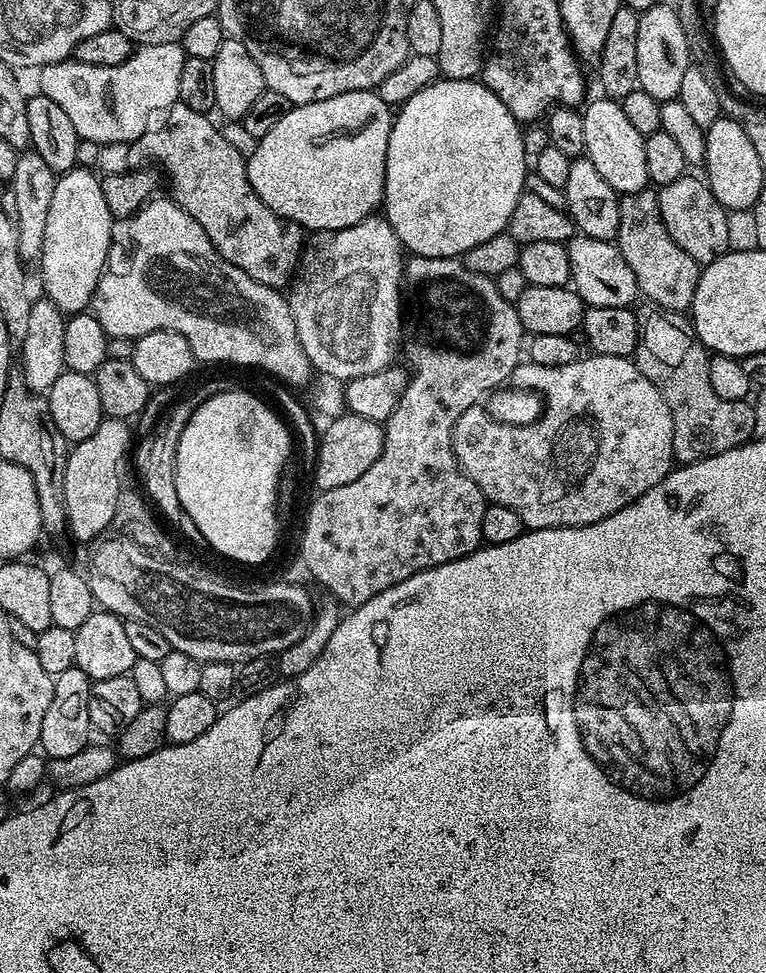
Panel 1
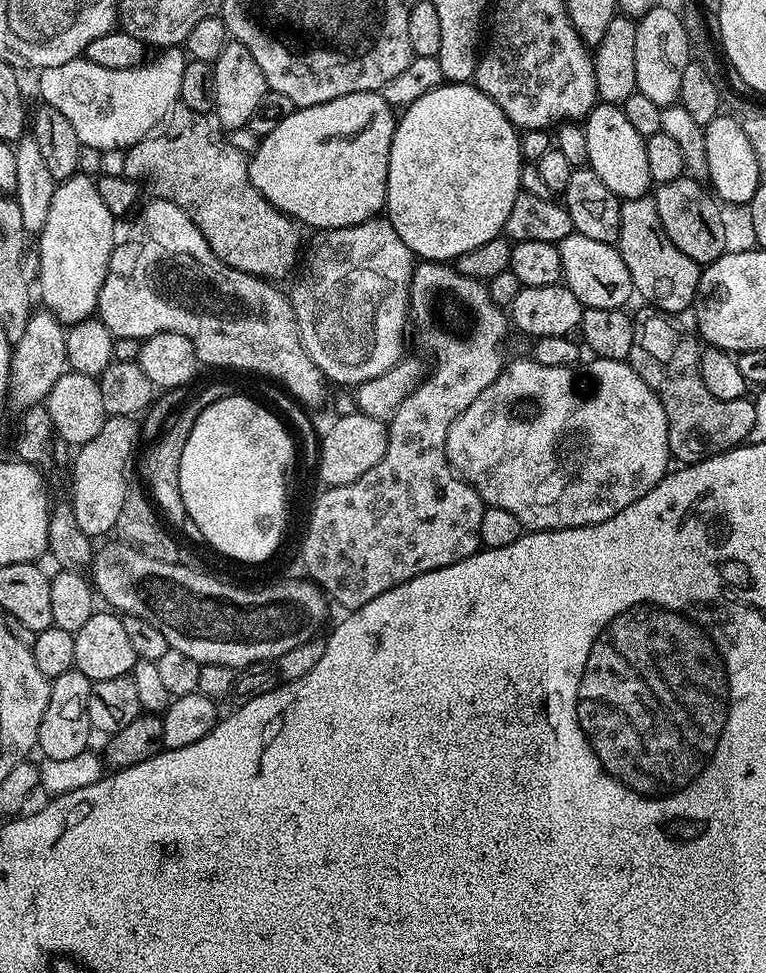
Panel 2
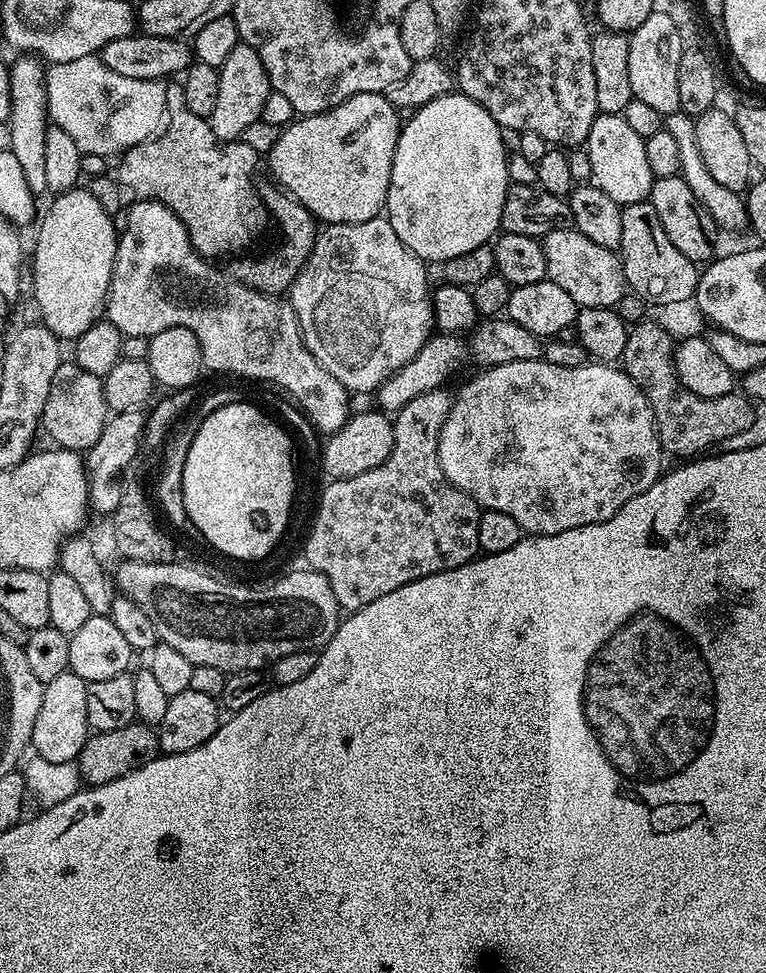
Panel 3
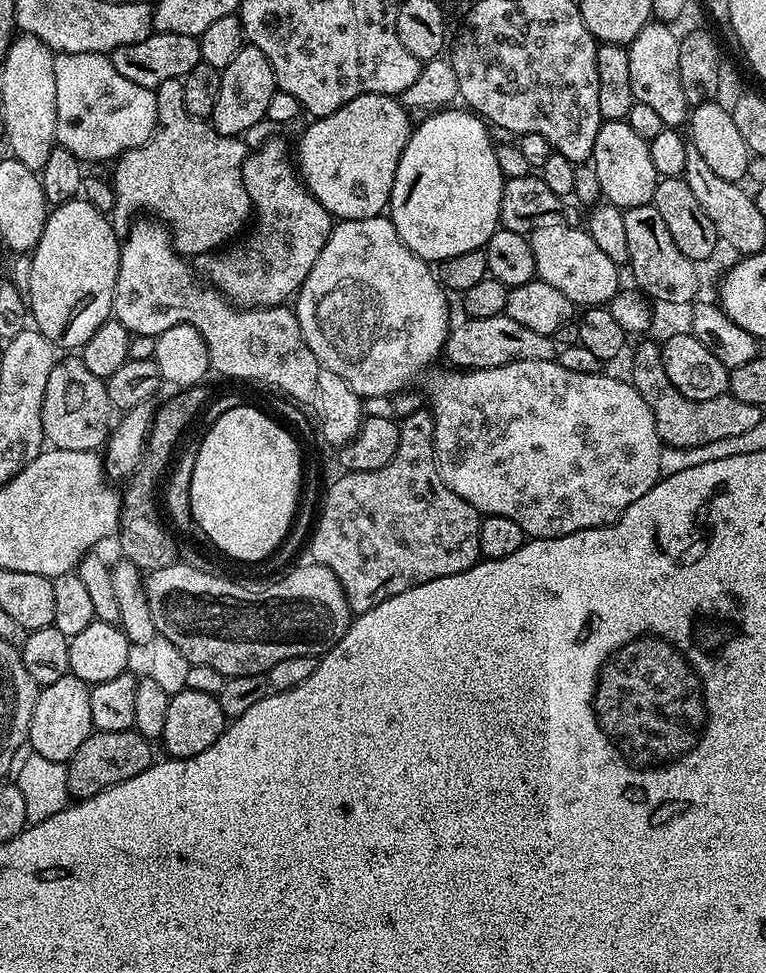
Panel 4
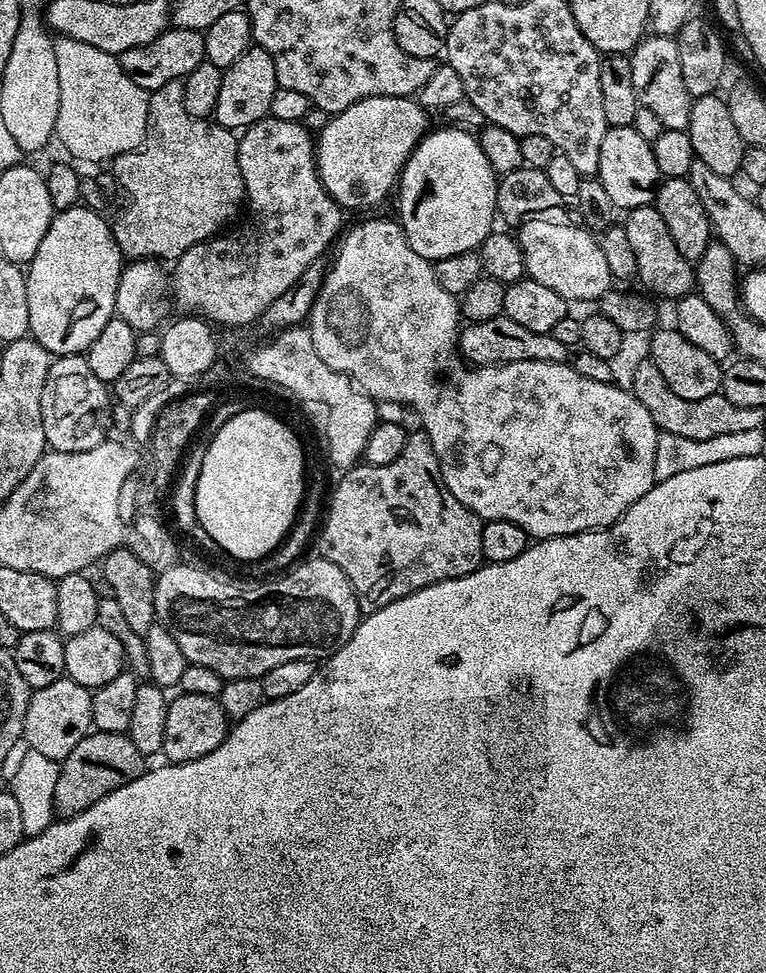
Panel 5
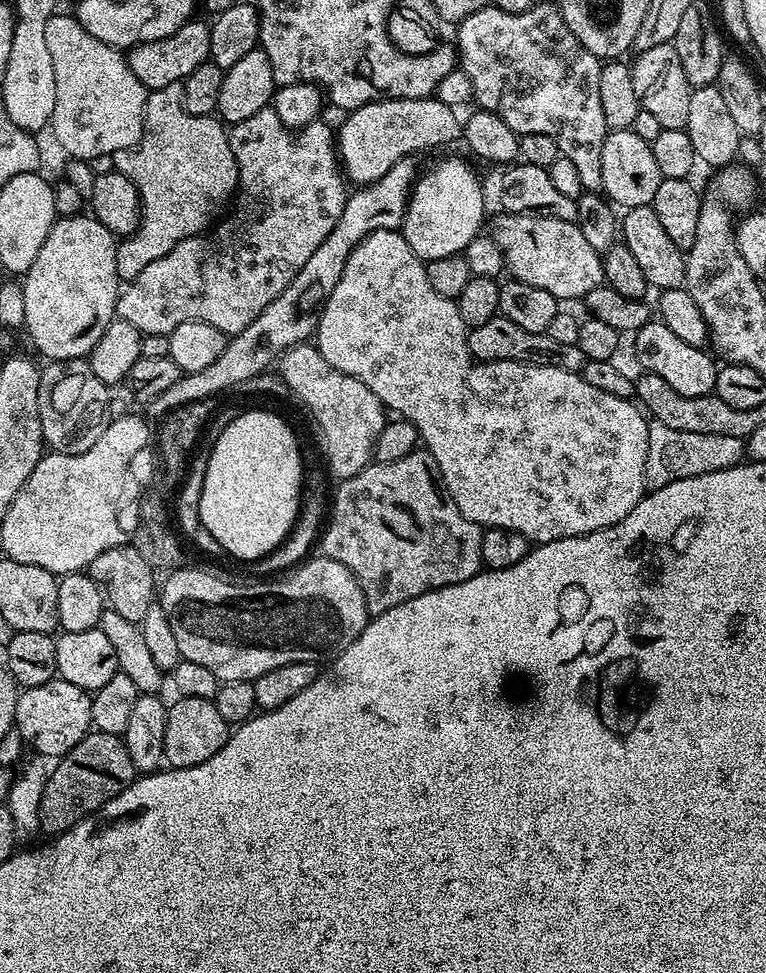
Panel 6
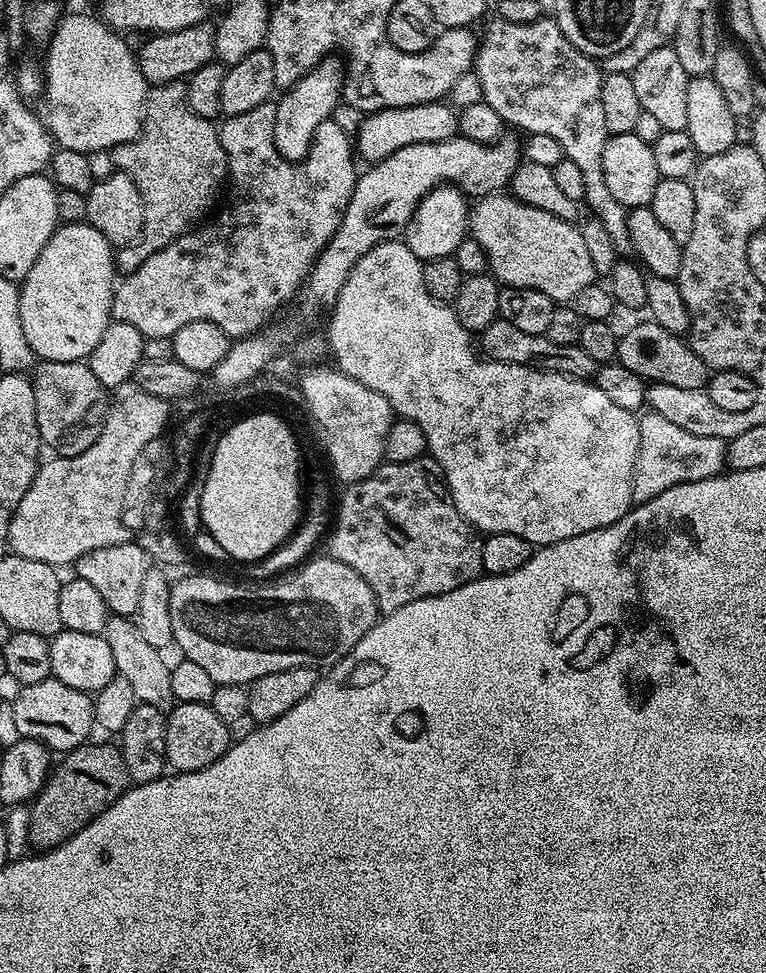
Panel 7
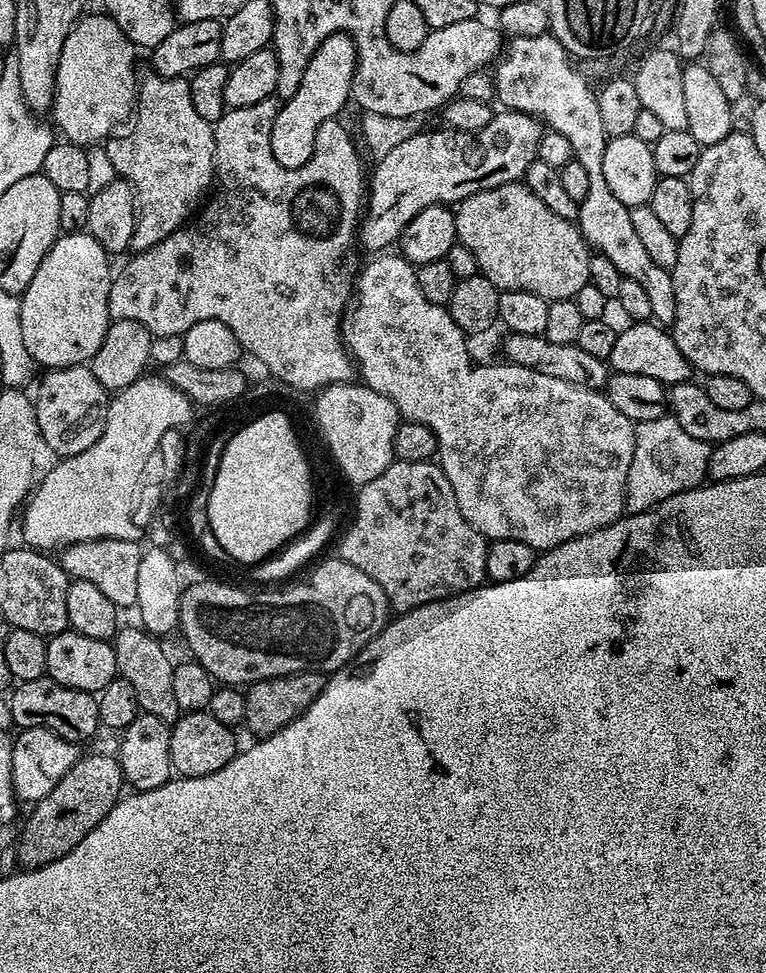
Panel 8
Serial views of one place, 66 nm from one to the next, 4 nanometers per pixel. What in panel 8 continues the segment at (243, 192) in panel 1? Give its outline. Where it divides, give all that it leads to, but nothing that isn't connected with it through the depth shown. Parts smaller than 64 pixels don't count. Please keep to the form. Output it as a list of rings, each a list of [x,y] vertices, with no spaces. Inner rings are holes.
[[[148,74],[145,80],[143,77],[136,89],[134,119],[131,124],[132,132],[109,139],[103,148],[108,155],[109,166],[116,171],[113,173],[135,192],[136,225],[130,248],[133,253],[138,253],[145,252],[150,246],[162,242],[162,238],[174,234],[174,230],[184,227],[189,219],[188,212],[195,213],[201,207],[214,184],[216,159],[213,125],[208,124],[206,118],[201,118],[198,110],[194,110],[187,79],[155,74]]]

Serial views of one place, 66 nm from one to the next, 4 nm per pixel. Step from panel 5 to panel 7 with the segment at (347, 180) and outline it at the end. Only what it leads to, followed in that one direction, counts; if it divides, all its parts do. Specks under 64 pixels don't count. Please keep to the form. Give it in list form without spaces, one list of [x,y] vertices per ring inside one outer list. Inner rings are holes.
[[[438,100],[419,104],[418,106],[410,106],[409,108],[383,108],[380,112],[367,113],[361,120],[364,121],[361,122],[356,136],[354,132],[354,148],[358,153],[359,159],[361,161],[363,161],[362,159],[368,160],[366,162],[382,160],[394,151],[410,145],[410,143],[446,142],[447,139],[454,139],[460,130],[460,117],[457,109],[447,102]]]

